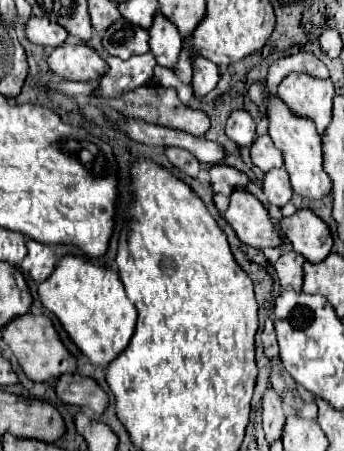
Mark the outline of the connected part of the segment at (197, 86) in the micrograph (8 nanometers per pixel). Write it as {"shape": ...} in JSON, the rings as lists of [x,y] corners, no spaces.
{"shape":[[[205,58],[195,60],[195,70],[193,70],[193,92],[195,96],[203,98],[207,96],[219,82],[219,70],[213,62],[207,62]]]}

